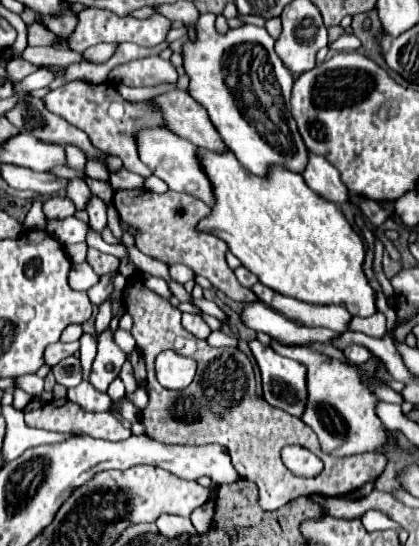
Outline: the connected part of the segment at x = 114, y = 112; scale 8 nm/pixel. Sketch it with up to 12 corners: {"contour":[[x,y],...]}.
{"contour":[[80,80],[48,92],[52,114],[148,178],[134,132],[160,126],[148,100],[132,104],[112,84]]}

